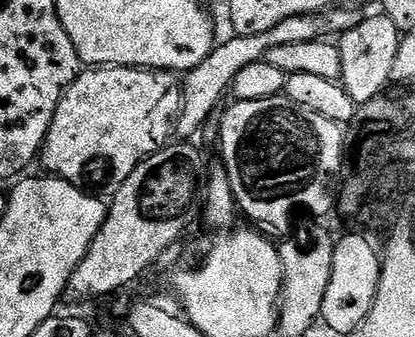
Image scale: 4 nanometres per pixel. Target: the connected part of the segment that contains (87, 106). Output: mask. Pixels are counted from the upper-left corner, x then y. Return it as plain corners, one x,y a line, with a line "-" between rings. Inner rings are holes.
99,67
82,70
81,74
59,101
51,129
45,135
45,144
39,152
39,163
46,167
50,176
77,183
85,170
96,159
106,159
113,170
114,184
127,181
150,157
156,156
162,147
174,138
177,116
181,114
183,83
174,72
150,71
140,67

